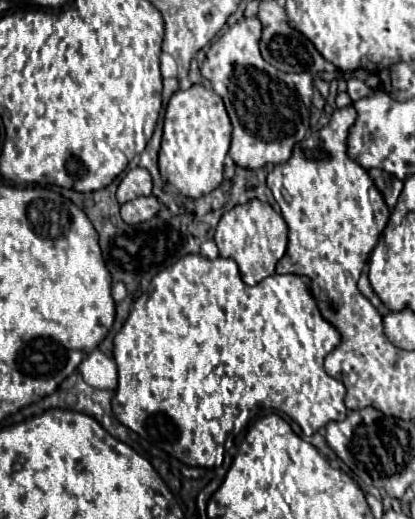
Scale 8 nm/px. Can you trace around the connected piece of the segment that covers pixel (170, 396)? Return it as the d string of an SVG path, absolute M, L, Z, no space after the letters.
M185 255L181 257L177 263L173 263L171 267L163 269L161 273L157 273L151 281L151 287L145 295L141 295L135 303L133 309L127 317L127 321L123 323L121 331L115 335L115 349L113 349L113 357L115 363L119 367L119 385L115 389L115 397L111 401L113 405L113 415L119 419L119 423L123 423L125 427L129 427L131 431L135 431L139 437L143 437L145 441L153 443L155 447L163 449L165 453L177 457L179 461L191 465L191 467L213 467L217 463L219 457L219 449L221 455L234 447L233 421L235 421L235 413L241 419L241 423L247 423L249 420L250 410L254 405L263 405L265 408L277 409L287 413L295 423L301 425L303 433L309 437L313 435L317 429L325 427L329 421L343 421L345 419L345 385L333 377L329 377L323 369L323 359L327 353L331 353L337 345L339 345L341 337L339 331L323 319L323 315L319 313L319 307L315 305L315 299L311 297L309 291L309 281L307 277L299 277L299 275L271 275L267 279L263 279L261 283L257 283L255 287L249 287L243 283L237 263L233 259L205 259L201 255Z

